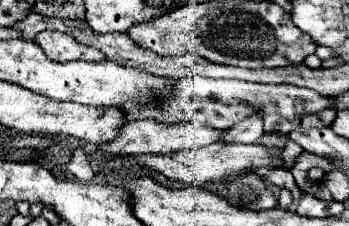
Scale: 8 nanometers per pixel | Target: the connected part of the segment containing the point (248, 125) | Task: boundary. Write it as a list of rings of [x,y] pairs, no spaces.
[[[252,116],[252,118],[248,118],[248,120],[242,120],[238,126],[230,128],[230,130],[224,134],[222,142],[224,142],[224,144],[228,144],[228,142],[252,144],[252,142],[256,142],[262,134],[264,134],[264,130],[262,130],[262,120]]]

